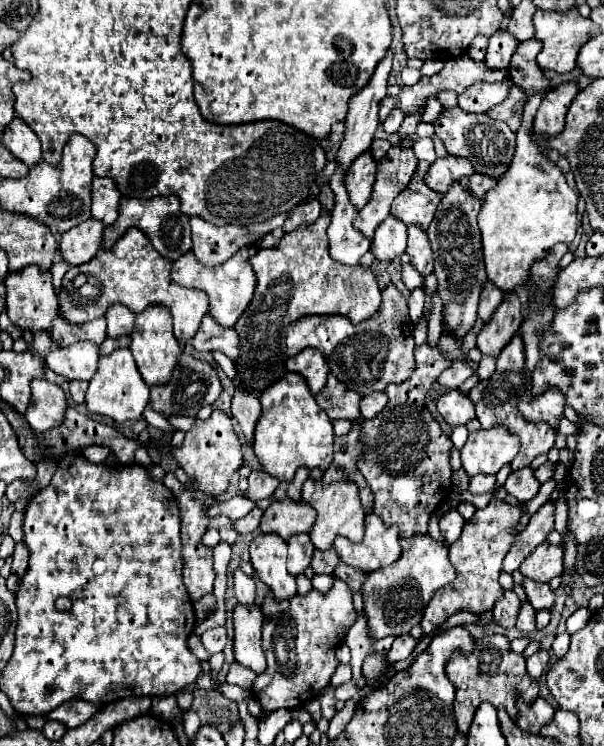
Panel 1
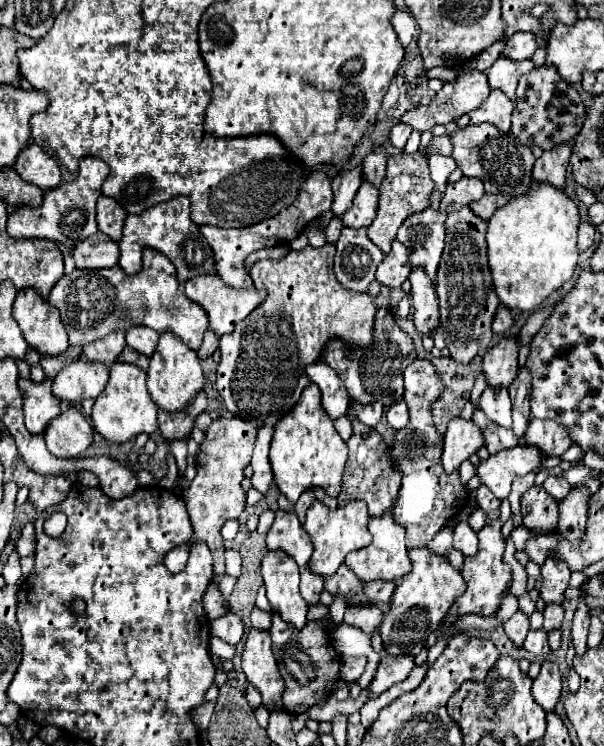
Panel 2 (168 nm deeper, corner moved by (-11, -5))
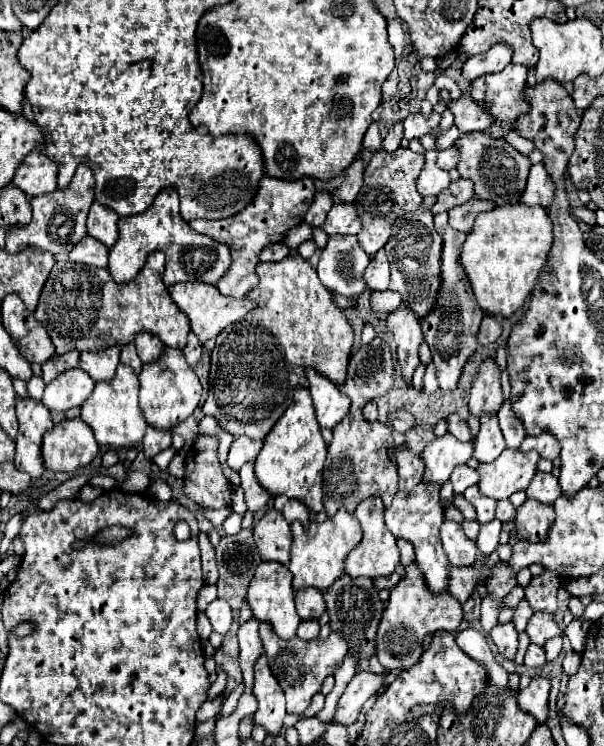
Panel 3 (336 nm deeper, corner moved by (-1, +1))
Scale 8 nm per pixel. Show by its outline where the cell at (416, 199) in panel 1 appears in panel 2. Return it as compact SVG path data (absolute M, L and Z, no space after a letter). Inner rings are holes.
M438 194L432 196L430 206L418 214L412 214L404 220L398 230L398 240L406 244L412 254L412 266L422 266L432 280L436 280L436 270L440 254L444 248L444 222L446 214L438 208Z

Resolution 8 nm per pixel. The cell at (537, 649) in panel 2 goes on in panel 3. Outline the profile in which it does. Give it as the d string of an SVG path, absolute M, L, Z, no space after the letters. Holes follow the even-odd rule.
M530 644L528 650L526 650L526 658L524 658L524 664L528 668L540 668L546 664L546 656L544 656L544 648L538 646L538 644Z

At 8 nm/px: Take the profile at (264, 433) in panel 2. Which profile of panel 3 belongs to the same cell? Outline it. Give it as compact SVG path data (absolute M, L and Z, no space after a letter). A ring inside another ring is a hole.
M244 464L242 470L240 470L240 480L242 480L242 490L244 490L244 496L246 496L246 504L248 504L248 510L250 512L258 512L262 510L268 500L270 500L270 494L256 482L256 476L254 476L254 464Z

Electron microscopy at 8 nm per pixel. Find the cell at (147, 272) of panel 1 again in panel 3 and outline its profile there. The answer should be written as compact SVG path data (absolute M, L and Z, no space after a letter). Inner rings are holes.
M152 252L138 278L126 286L116 284L108 268L58 262L42 288L34 316L46 328L58 356L70 352L72 348L80 352L98 352L116 344L124 346L134 342L134 336L140 332L160 336L166 346L182 350L186 346L186 336L190 334L190 322L186 314L182 314L182 310L178 310L178 306L172 302L162 282L162 274L162 252ZM72 272L78 272L78 284L72 284Z

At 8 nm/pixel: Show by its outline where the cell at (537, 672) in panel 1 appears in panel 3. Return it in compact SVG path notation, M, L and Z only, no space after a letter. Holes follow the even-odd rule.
M540 676L532 678L530 686L518 692L518 708L526 710L526 714L532 714L540 724L544 724L548 718L548 692L550 680Z

